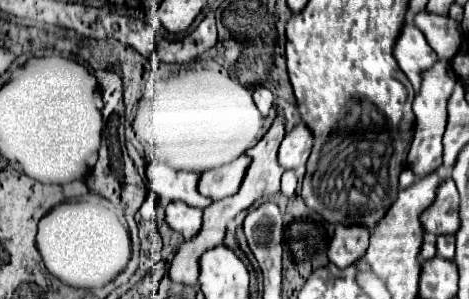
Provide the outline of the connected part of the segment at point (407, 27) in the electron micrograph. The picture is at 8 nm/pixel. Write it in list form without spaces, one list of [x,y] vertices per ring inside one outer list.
[[[413,22],[403,24],[401,34],[395,42],[393,54],[395,54],[401,70],[407,74],[409,82],[413,84],[413,90],[419,92],[419,86],[421,86],[419,72],[425,68],[431,68],[437,62],[437,56],[429,48],[423,32]]]

